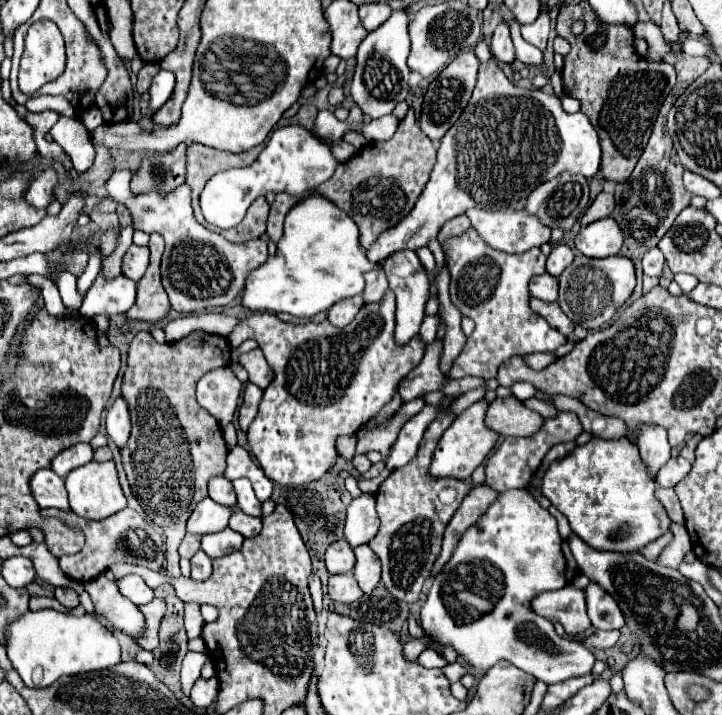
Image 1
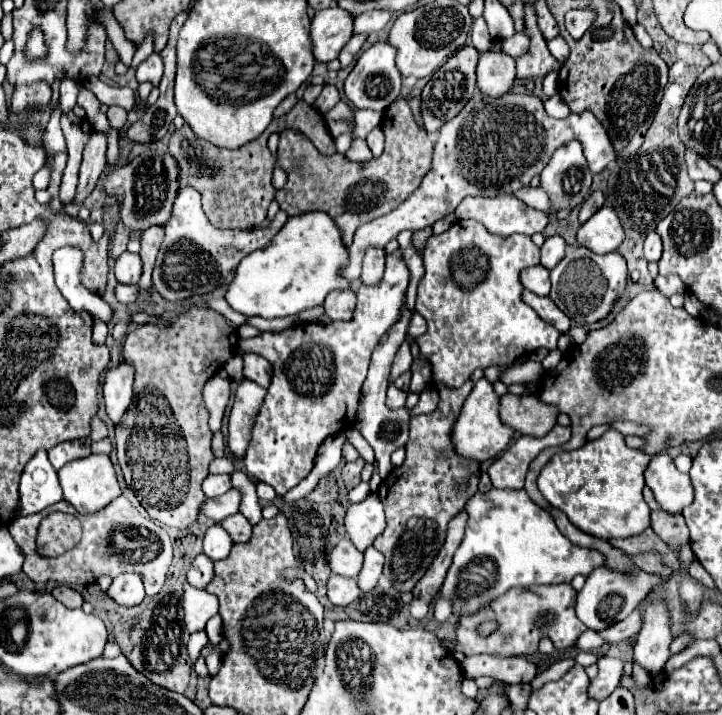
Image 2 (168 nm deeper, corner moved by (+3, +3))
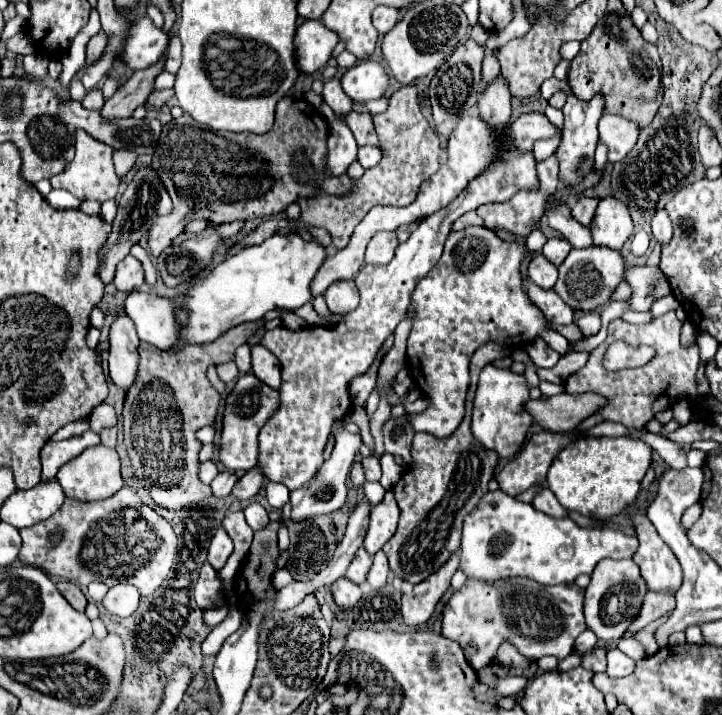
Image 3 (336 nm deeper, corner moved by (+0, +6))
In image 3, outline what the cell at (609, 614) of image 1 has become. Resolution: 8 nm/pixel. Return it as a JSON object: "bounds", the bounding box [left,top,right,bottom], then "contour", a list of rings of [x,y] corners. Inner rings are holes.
{"bounds":[585,560,647,642],"contour":[[[601,560],[591,574],[591,582],[585,590],[585,620],[587,628],[603,642],[617,642],[623,638],[627,626],[635,620],[641,600],[647,592],[639,566],[633,560]]]}

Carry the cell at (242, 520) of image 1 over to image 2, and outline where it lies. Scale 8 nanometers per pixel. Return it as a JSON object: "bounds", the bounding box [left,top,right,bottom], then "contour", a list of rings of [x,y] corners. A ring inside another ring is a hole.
{"bounds":[220,513,252,543],"contour":[[[236,513],[232,517],[226,517],[224,521],[220,521],[220,525],[228,531],[228,535],[232,537],[234,543],[246,543],[250,539],[252,525],[244,519],[242,513]]]}

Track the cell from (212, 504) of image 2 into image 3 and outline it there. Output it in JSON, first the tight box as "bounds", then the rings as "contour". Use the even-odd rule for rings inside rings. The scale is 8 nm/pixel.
{"bounds":[231,466,263,500],"contour":[[[255,466],[255,468],[247,470],[243,478],[239,478],[239,482],[235,484],[231,496],[233,496],[235,500],[249,500],[249,498],[253,498],[253,496],[259,492],[261,484],[263,484],[263,474],[261,474],[259,468]]]}

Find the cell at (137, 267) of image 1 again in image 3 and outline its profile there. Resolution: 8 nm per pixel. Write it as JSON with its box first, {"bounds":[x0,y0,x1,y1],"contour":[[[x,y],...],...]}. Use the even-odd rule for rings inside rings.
{"bounds":[113,254,143,292],"contour":[[[129,254],[123,262],[117,264],[113,282],[115,282],[117,290],[123,290],[123,292],[137,290],[143,284],[143,264]]]}

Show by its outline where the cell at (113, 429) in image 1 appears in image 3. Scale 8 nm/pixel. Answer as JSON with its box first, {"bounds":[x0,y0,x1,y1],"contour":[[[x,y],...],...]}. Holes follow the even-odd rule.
{"bounds":[109,316,139,392],"contour":[[[119,316],[111,326],[111,348],[109,348],[109,378],[111,382],[127,392],[133,384],[139,368],[139,338],[133,322],[127,316]]]}

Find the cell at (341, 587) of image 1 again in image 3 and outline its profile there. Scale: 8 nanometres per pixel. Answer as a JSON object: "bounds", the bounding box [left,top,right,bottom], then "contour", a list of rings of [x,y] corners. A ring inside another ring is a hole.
{"bounds":[331,578,361,608],"contour":[[[339,578],[337,582],[333,582],[331,592],[333,592],[337,606],[341,608],[353,608],[361,598],[361,588],[347,578]]]}

